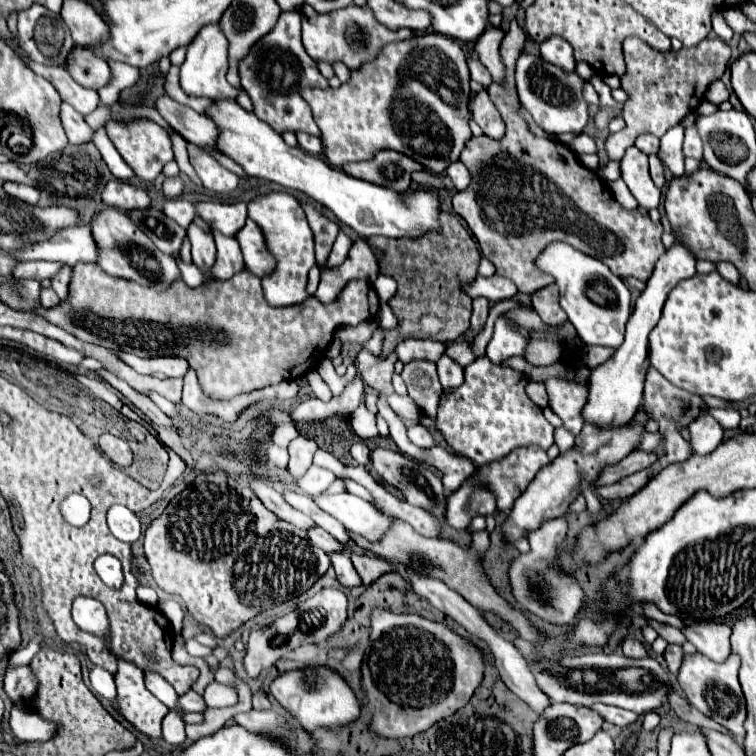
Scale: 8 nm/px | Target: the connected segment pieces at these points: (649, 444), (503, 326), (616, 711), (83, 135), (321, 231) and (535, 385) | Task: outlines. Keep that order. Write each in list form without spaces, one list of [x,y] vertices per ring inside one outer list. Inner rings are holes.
[[[645,432],[645,434],[641,436],[641,442],[639,442],[637,450],[653,452],[653,450],[659,446],[659,442],[661,442],[661,436],[659,436],[659,432],[657,432],[657,434],[649,434],[649,432]]]
[[[499,316],[497,322],[495,322],[495,332],[493,332],[493,338],[491,342],[487,344],[487,356],[493,364],[499,364],[501,360],[505,358],[511,358],[511,356],[521,356],[525,346],[529,344],[519,332],[515,332],[509,324],[511,320]]]
[[[595,704],[595,706],[591,706],[591,708],[595,708],[607,722],[611,722],[611,724],[615,724],[615,726],[621,726],[621,728],[625,728],[625,726],[629,726],[629,724],[633,724],[633,722],[637,720],[637,714],[635,714],[635,712],[629,712],[629,710],[617,708],[617,706]]]
[[[65,102],[61,106],[61,120],[63,120],[63,128],[65,128],[71,144],[79,146],[79,144],[87,144],[93,140],[95,130],[83,120],[83,116],[73,106],[69,106]]]
[[[301,202],[301,206],[303,206],[307,220],[311,224],[311,230],[315,234],[315,258],[317,258],[317,266],[321,268],[329,258],[335,236],[339,232],[339,224],[335,220],[329,220],[325,214],[321,214],[315,206],[311,206],[307,202]]]
[[[529,382],[527,394],[535,404],[539,404],[541,408],[547,408],[547,392],[545,392],[545,386],[541,382]]]

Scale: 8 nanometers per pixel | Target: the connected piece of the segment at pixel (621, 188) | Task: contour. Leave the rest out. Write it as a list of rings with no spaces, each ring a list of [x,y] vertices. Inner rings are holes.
[[[615,180],[615,182],[609,182],[607,184],[609,186],[609,190],[613,192],[613,196],[615,196],[615,200],[625,208],[625,210],[637,210],[639,208],[639,204],[637,204],[637,200],[633,198],[633,194],[629,192],[629,188],[625,186],[625,182],[623,180]]]

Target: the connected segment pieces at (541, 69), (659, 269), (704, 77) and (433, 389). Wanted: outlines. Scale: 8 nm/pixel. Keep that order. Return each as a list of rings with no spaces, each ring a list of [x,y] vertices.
[[[521,54],[517,60],[517,92],[521,106],[533,116],[535,124],[541,126],[545,132],[563,134],[563,132],[581,132],[589,120],[587,102],[581,96],[583,80],[573,72],[565,74],[561,68],[547,64],[543,58],[535,58],[529,54]]]
[[[675,234],[677,242],[657,260],[655,270],[651,278],[647,280],[647,288],[641,292],[641,296],[635,302],[635,308],[631,312],[631,320],[627,322],[627,332],[625,332],[625,342],[615,350],[615,354],[601,366],[591,370],[589,378],[589,398],[583,408],[583,422],[593,424],[601,430],[609,428],[623,428],[629,424],[641,404],[643,396],[643,382],[645,374],[649,368],[649,334],[657,326],[661,318],[663,304],[669,296],[669,292],[685,278],[691,278],[695,274],[695,256],[687,252],[679,244],[679,236]]]
[[[627,38],[623,42],[623,54],[627,72],[621,76],[621,88],[629,92],[629,100],[623,108],[627,126],[621,132],[611,134],[605,142],[611,160],[621,160],[623,152],[633,146],[639,134],[649,132],[661,138],[669,128],[677,126],[689,112],[693,112],[701,104],[707,86],[721,78],[727,70],[731,48],[721,38],[705,38],[691,48],[681,48],[677,52],[657,52],[639,38]]]
[[[411,360],[405,364],[401,372],[409,396],[428,417],[435,418],[439,404],[439,396],[443,386],[439,384],[435,362],[431,360]]]

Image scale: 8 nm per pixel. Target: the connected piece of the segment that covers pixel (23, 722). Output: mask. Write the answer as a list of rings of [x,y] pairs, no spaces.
[[[13,706],[9,716],[9,730],[19,742],[43,742],[55,734],[57,724],[43,720],[41,716],[23,706]]]

